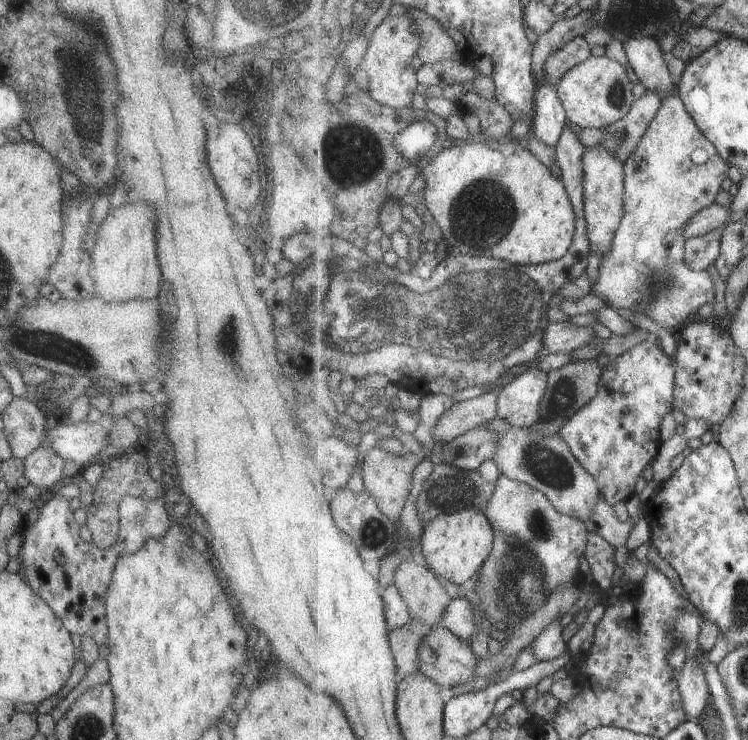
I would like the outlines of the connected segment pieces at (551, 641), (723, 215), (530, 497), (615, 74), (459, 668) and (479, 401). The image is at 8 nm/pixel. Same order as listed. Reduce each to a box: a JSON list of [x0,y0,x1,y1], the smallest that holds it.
[[532,617,570,661],[684,202,732,239],[485,474,590,588],[558,54,637,130],[419,624,480,689],[431,392,498,447]]

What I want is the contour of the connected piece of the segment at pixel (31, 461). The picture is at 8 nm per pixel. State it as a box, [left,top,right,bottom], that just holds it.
[22,445,63,491]

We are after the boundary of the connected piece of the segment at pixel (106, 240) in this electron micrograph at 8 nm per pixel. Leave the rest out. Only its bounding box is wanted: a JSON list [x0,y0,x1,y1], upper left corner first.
[89,202,159,303]

